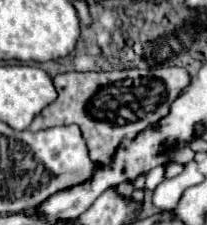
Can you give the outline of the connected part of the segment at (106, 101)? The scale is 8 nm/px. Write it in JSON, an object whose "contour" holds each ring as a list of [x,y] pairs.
{"contour":[[[151,67],[151,69],[125,69],[125,71],[69,71],[53,77],[57,99],[47,105],[35,121],[31,131],[49,129],[57,125],[79,125],[87,141],[93,161],[111,163],[115,149],[125,139],[135,139],[143,129],[157,123],[169,113],[171,101],[191,85],[187,69],[179,67]]]}

